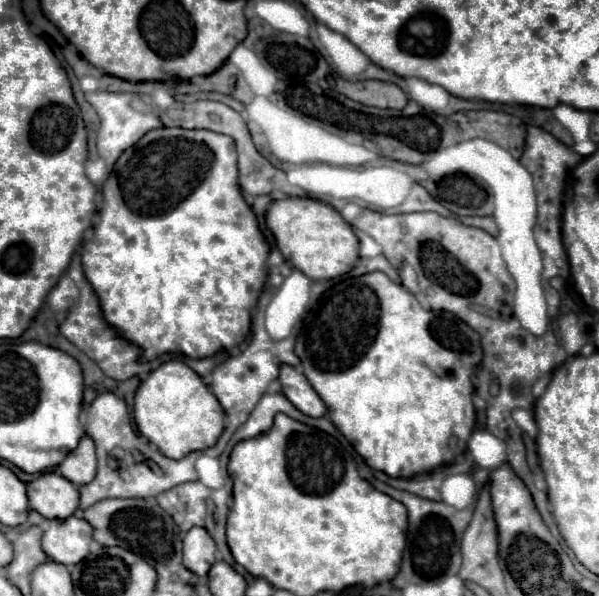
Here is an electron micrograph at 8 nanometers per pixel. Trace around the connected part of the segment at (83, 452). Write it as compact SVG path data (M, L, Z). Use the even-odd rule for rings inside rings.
M83 437L75 451L71 451L65 461L59 465L59 471L65 479L75 485L91 483L97 471L97 457L95 457L95 443L91 437Z

